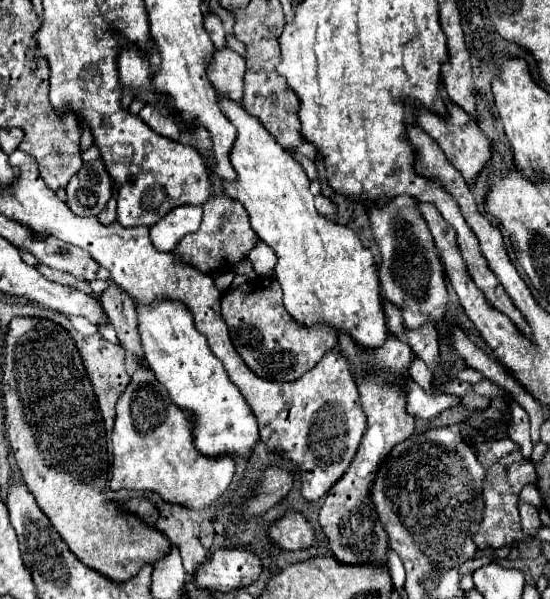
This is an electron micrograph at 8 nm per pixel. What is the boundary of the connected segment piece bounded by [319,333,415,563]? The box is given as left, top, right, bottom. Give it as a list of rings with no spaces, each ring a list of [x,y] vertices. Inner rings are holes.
[[[347,333],[337,335],[337,347],[347,357],[347,361],[351,361],[351,371],[361,395],[361,405],[367,415],[367,429],[351,467],[327,493],[327,499],[319,511],[319,525],[329,537],[333,557],[337,557],[341,563],[383,563],[387,535],[379,519],[375,519],[375,509],[369,501],[369,487],[375,471],[379,469],[379,463],[397,443],[411,437],[415,429],[415,419],[407,411],[405,391],[405,379],[409,379],[409,369],[415,361],[415,353],[393,333],[387,333],[383,347],[375,351],[355,345],[351,335]]]

